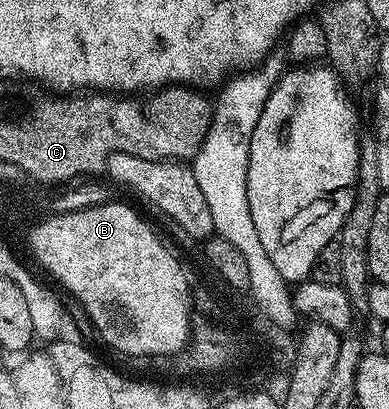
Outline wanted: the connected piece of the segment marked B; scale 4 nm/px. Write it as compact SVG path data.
M114 200L105 203L103 206L89 207L81 211L69 211L68 214L54 213L44 217L39 223L41 223L40 226L31 234L31 250L35 253L36 260L72 294L70 297L74 301L84 306L85 312L91 318L92 327L97 331L97 334L99 330L100 336L113 349L120 350L121 353L128 354L131 358L159 358L162 354L175 356L188 347L189 339L193 334L193 329L191 330L191 327L193 327L191 319L191 299L193 295L187 291L188 285L183 284L182 264L175 254L174 256L171 255L170 248L151 231L150 224L133 207L126 206L121 200Z

